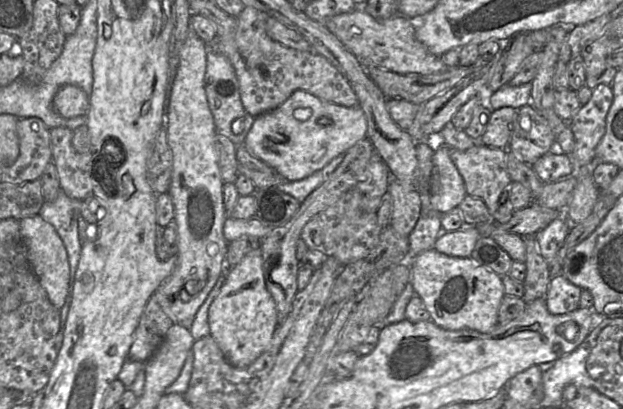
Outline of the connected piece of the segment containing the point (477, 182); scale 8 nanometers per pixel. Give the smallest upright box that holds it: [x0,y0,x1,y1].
[450,143,511,220]

